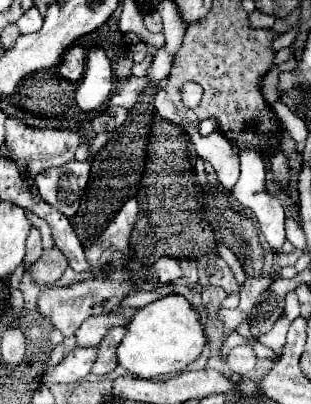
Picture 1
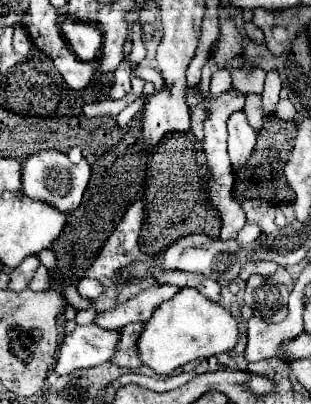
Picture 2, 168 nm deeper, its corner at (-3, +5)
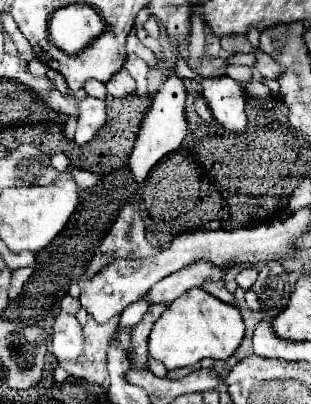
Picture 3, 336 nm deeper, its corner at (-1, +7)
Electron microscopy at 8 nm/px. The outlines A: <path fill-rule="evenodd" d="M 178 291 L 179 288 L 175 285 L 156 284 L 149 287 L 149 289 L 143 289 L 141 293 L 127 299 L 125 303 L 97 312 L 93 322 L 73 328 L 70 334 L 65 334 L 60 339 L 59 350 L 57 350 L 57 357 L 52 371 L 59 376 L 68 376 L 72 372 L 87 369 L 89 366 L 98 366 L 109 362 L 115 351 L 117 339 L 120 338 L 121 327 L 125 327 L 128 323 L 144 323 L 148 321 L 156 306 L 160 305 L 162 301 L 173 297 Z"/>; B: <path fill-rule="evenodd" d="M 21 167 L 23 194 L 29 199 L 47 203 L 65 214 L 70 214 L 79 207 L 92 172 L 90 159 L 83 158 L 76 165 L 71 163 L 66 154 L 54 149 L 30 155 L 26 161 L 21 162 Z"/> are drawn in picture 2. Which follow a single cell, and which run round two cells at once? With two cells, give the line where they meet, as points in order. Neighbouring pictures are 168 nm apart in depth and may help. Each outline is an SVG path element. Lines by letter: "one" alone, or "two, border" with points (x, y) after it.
A: two, border (92, 322), (105, 330), (119, 330)
B: one

